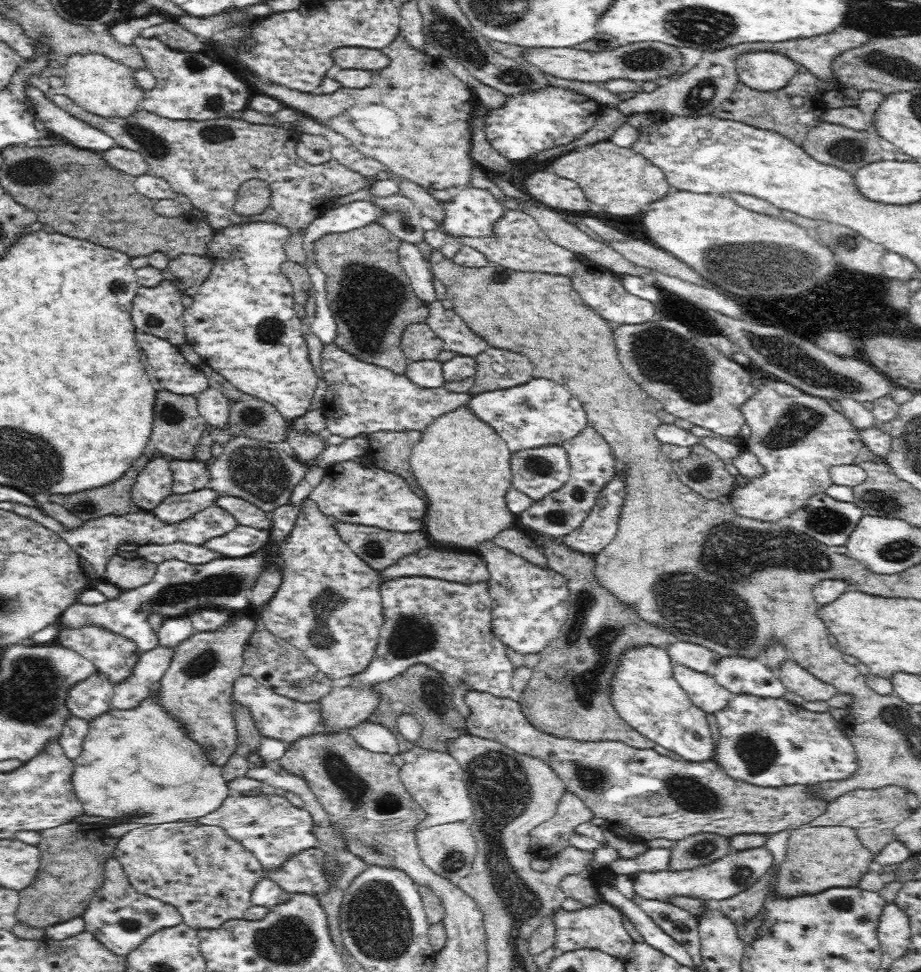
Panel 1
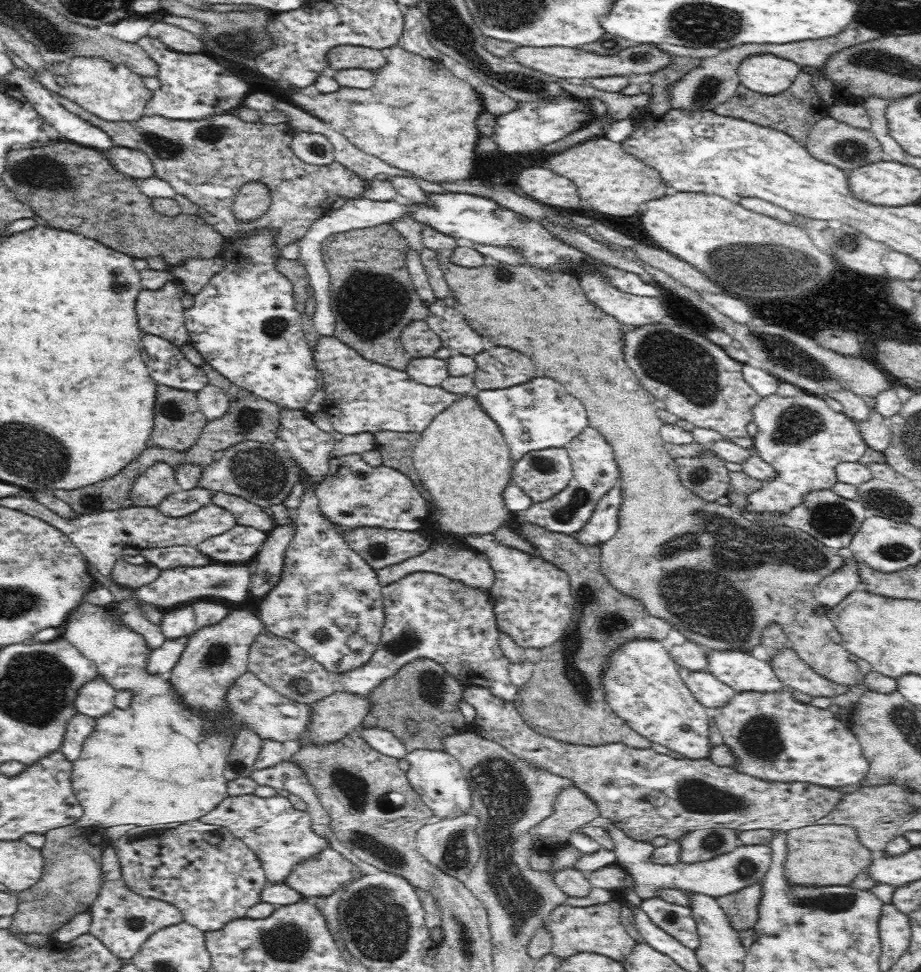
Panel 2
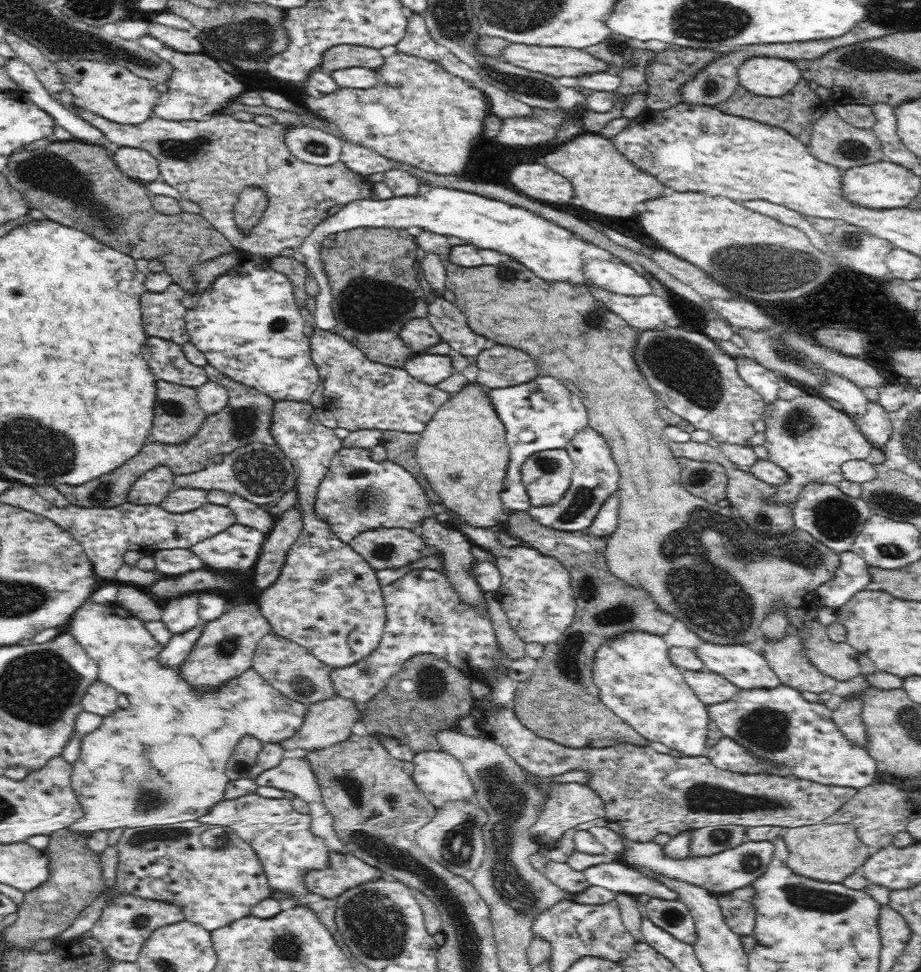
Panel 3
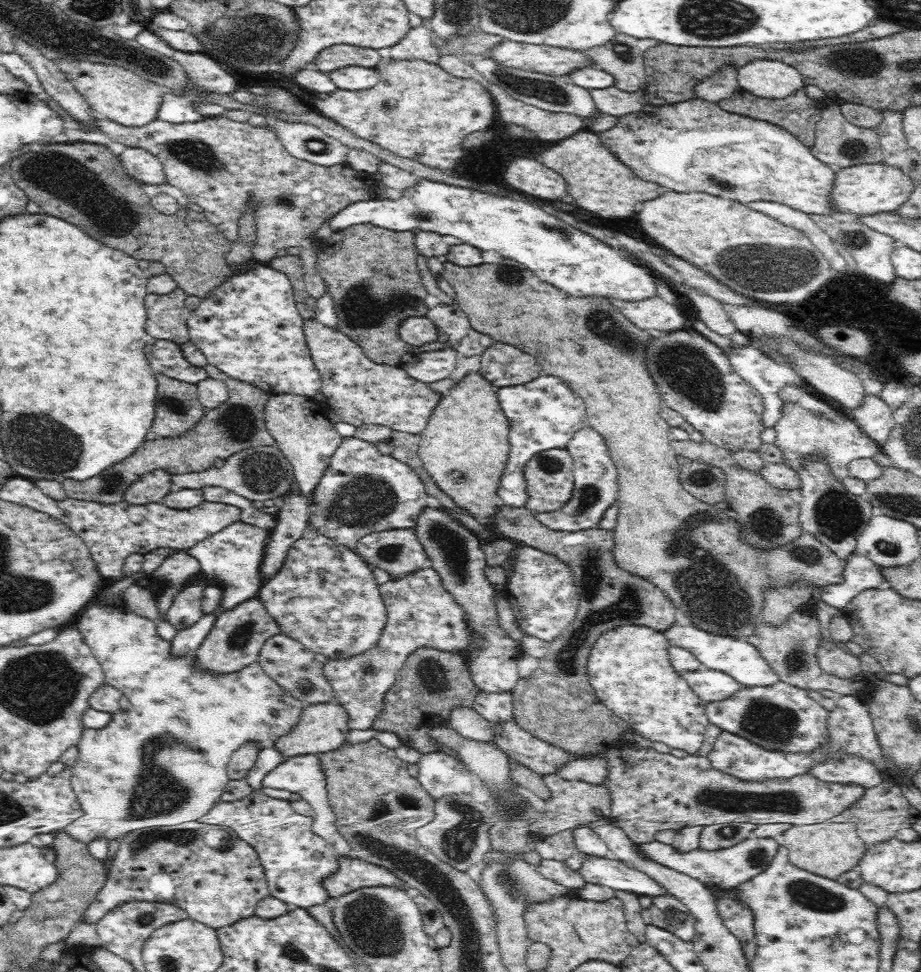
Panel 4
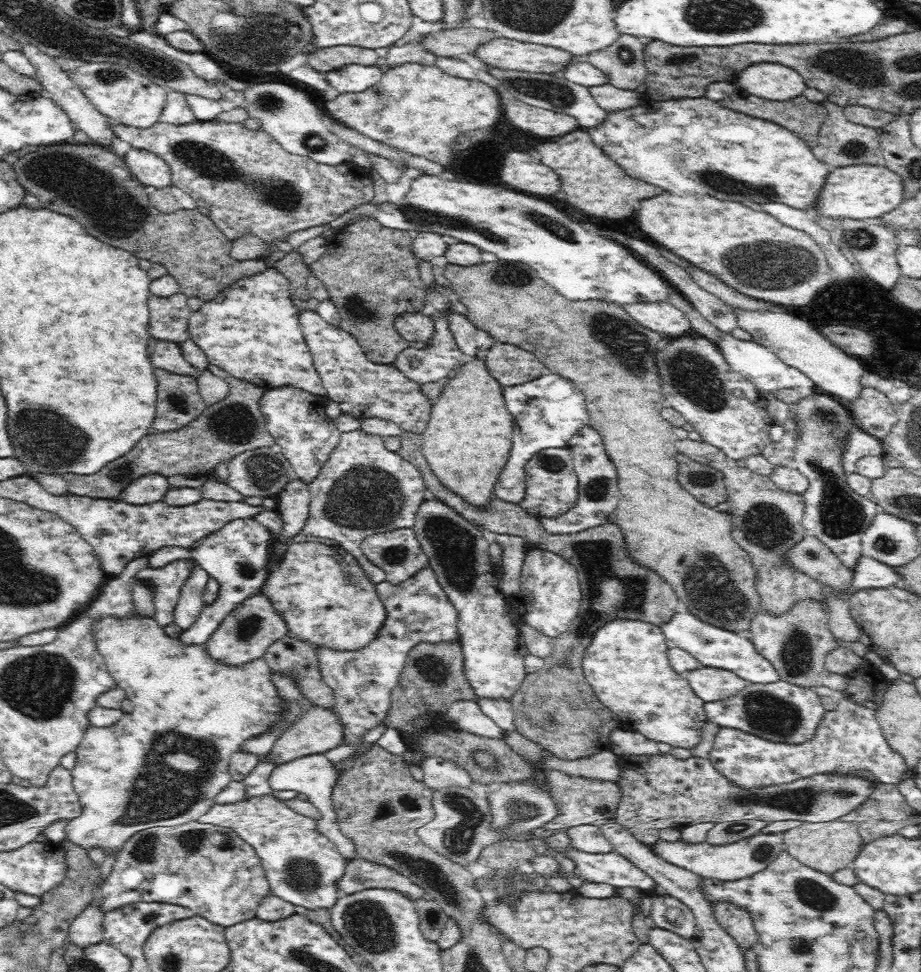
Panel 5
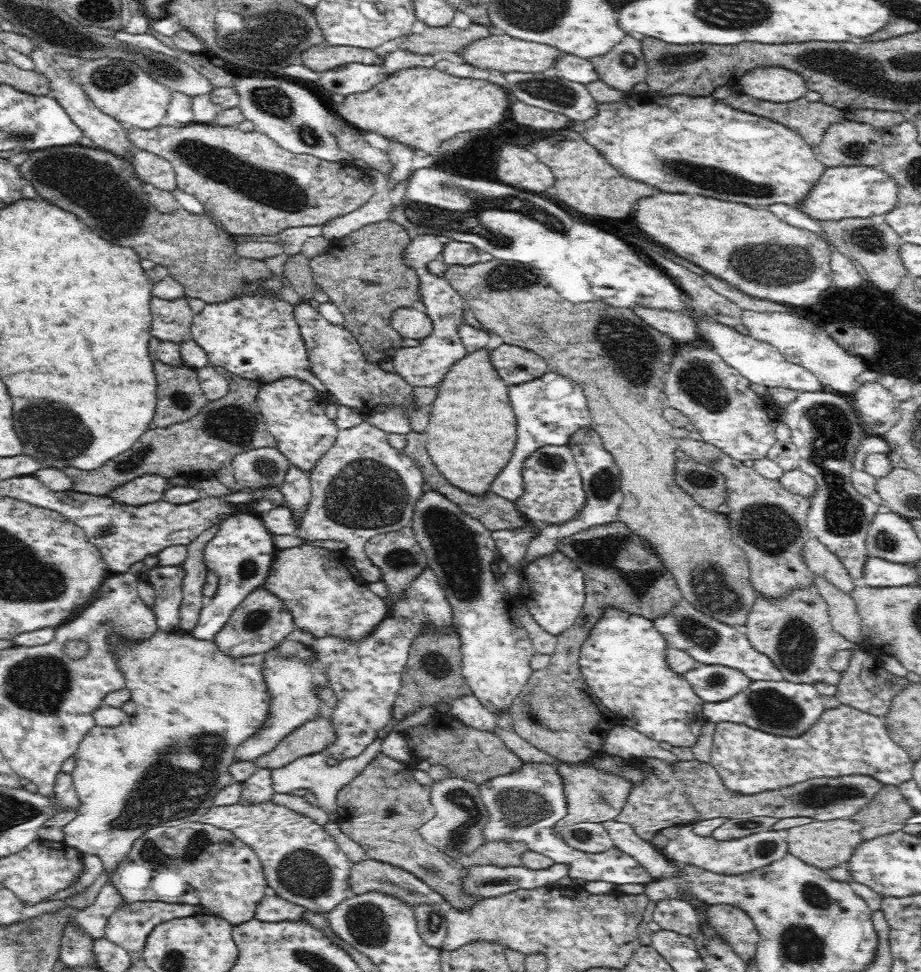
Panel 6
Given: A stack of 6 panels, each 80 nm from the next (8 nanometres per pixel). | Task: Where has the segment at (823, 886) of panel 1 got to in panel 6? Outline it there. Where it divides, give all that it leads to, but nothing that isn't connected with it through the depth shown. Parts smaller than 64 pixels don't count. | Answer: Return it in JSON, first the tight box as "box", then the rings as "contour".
{"box":[786,819,865,869],"contour":[[[850,819],[813,820],[811,823],[786,830],[789,853],[816,868],[827,869],[845,866],[852,852],[865,839],[861,835],[862,824]]]}

